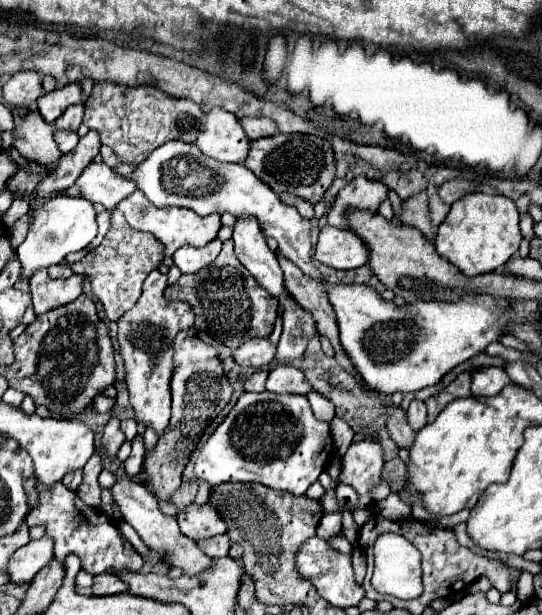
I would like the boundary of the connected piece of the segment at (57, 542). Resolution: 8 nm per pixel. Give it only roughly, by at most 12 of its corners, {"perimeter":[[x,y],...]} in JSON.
{"perimeter":[[62,482],[26,516],[54,558],[82,570],[138,572],[143,558],[102,510]]}

